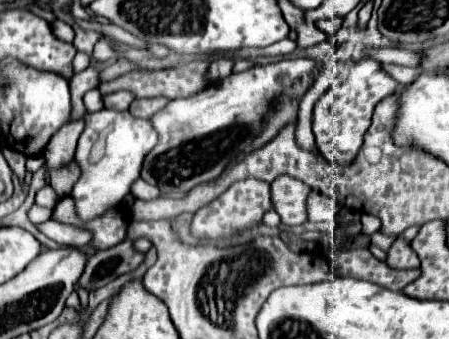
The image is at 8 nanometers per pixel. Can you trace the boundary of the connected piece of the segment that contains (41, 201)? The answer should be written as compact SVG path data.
M41 188L35 196L35 204L45 206L45 208L53 208L57 204L57 200L59 200L59 196L55 194L53 188Z

